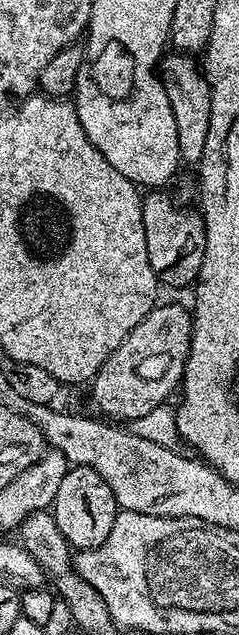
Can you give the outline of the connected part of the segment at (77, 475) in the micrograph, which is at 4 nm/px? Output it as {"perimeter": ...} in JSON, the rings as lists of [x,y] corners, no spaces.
{"perimeter":[[[72,466],[68,469],[57,488],[53,504],[58,529],[65,541],[79,551],[92,551],[93,548],[100,547],[105,537],[109,537],[109,529],[113,529],[113,521],[120,510],[113,497],[113,489],[105,485],[105,477],[101,477],[101,473],[92,467]]]}

